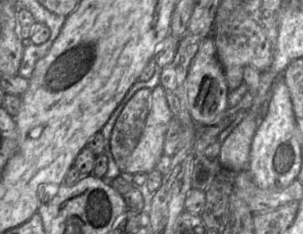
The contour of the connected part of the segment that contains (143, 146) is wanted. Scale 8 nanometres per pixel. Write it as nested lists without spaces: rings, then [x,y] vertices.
[[[158,85],[151,91],[150,106],[143,131],[122,173],[148,174],[155,169],[163,154],[165,134],[172,117],[164,90]]]

